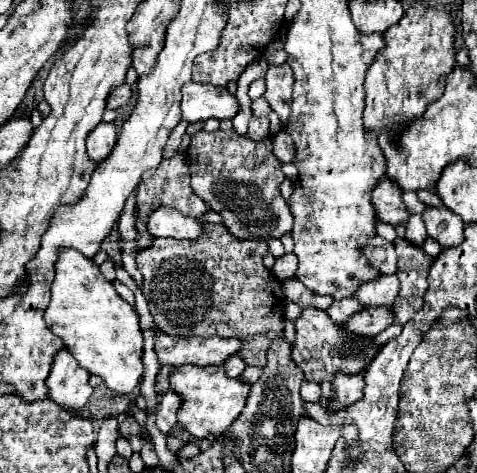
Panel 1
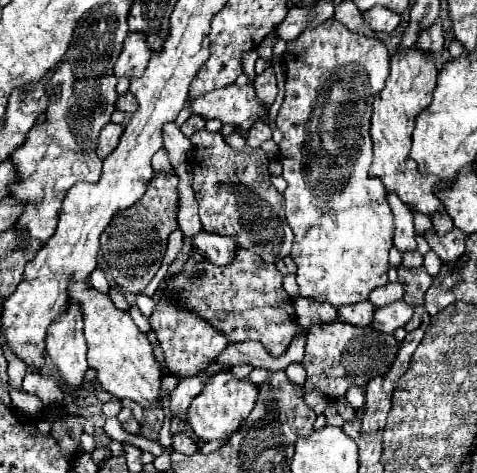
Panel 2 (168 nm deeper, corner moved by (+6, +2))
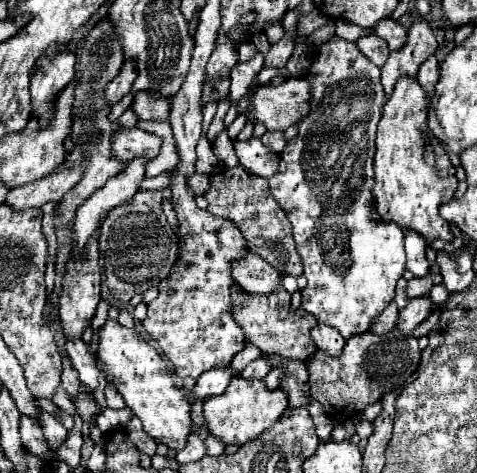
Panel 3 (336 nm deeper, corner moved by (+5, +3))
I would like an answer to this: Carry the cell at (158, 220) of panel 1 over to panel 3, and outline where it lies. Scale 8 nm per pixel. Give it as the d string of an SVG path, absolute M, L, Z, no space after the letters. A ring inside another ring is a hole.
M250 251L246 253L244 259L234 261L232 275L246 293L262 293L262 295L270 295L272 291L276 291L282 281L282 273L278 269L274 269L262 257Z

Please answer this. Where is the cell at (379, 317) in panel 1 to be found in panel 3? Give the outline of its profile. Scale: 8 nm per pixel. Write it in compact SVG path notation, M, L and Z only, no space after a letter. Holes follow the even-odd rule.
M418 297L418 299L410 299L410 303L406 305L406 309L400 311L400 319L398 319L398 329L404 333L414 331L430 313L432 313L434 303L430 301L430 297Z

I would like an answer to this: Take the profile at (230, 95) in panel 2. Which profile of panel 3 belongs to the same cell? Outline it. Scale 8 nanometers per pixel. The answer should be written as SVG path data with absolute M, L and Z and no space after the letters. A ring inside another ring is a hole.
M288 79L278 87L262 85L250 91L250 107L244 115L264 123L268 131L284 131L310 111L310 93L306 79Z

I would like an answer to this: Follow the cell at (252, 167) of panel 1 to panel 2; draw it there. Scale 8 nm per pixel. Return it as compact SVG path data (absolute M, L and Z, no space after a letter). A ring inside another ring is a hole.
M219 132L193 134L195 168L193 192L199 202L199 216L205 230L233 238L239 246L253 250L265 262L275 262L291 252L293 232L283 214L283 194L269 182L267 154L257 148L235 150Z

